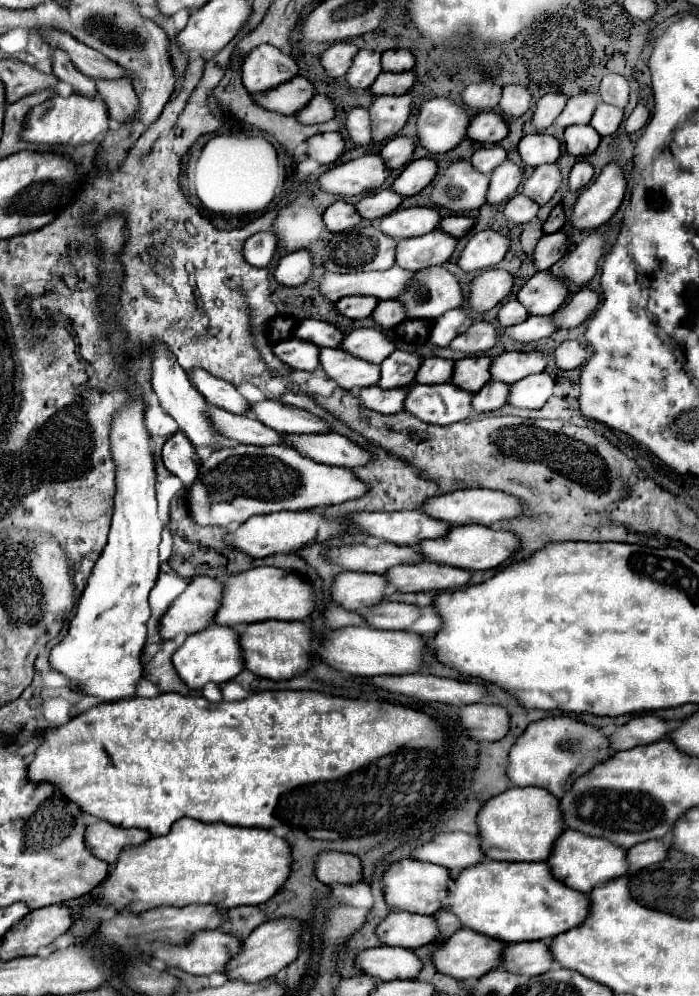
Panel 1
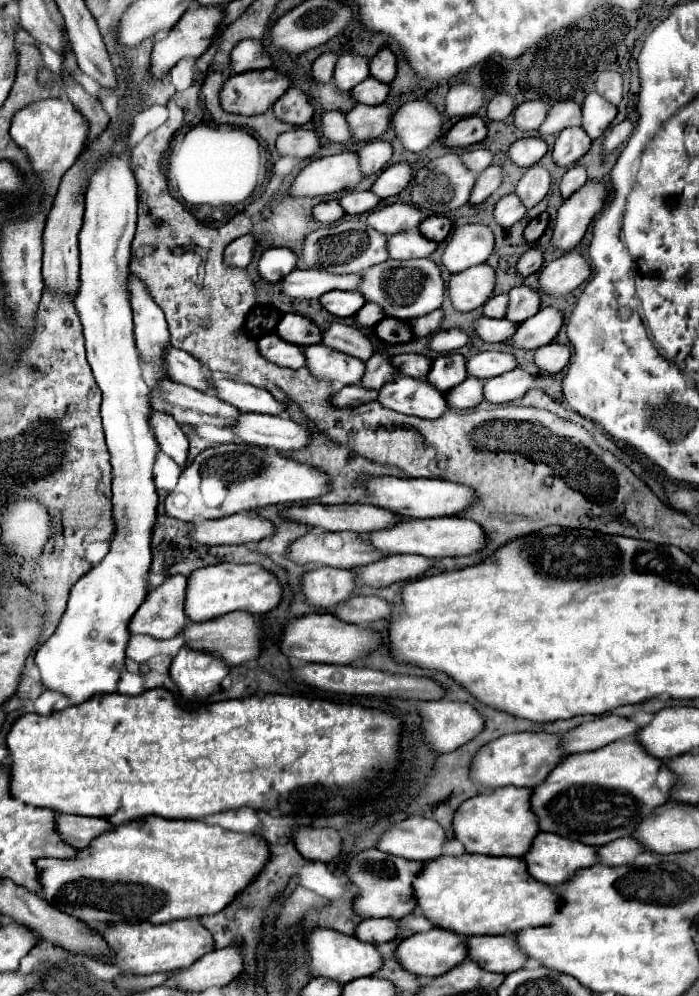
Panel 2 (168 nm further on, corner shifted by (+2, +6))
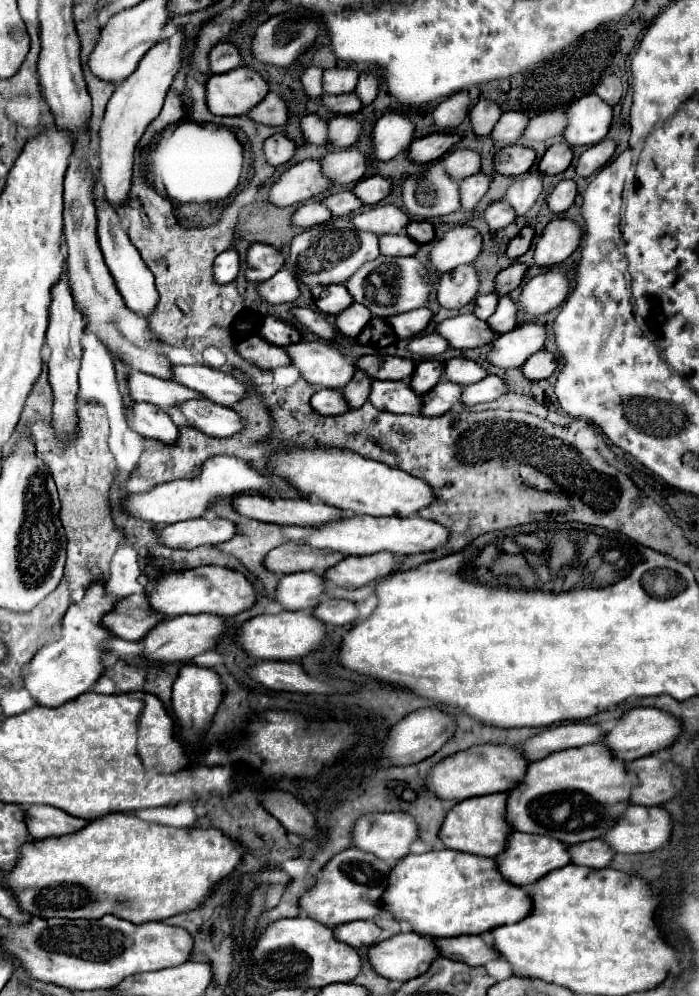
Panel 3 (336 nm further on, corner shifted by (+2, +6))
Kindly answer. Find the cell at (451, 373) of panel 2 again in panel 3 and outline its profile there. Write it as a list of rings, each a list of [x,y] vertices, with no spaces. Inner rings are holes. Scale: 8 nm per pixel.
[[[430,359],[430,361],[422,361],[416,365],[412,377],[410,377],[410,385],[412,389],[416,389],[416,393],[424,395],[428,393],[442,377],[442,371],[444,371],[444,365],[436,359]]]

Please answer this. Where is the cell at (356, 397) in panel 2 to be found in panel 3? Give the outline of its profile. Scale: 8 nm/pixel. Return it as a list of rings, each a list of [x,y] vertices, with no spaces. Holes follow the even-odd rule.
[[[320,389],[318,393],[312,395],[310,405],[320,415],[338,415],[338,413],[348,411],[348,405],[346,405],[342,393],[336,389]]]

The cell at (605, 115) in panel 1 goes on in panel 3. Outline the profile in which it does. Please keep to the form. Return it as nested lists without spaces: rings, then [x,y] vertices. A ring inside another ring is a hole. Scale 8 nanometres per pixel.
[[[588,93],[572,101],[572,107],[566,109],[566,121],[564,139],[570,145],[594,145],[600,143],[610,129],[612,107],[594,93]]]

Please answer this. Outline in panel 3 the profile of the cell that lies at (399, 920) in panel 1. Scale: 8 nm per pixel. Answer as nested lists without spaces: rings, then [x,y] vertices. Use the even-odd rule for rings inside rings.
[[[350,921],[344,925],[338,925],[334,929],[336,939],[352,945],[354,949],[358,947],[368,947],[376,943],[376,937],[382,933],[380,927],[376,927],[372,921]]]

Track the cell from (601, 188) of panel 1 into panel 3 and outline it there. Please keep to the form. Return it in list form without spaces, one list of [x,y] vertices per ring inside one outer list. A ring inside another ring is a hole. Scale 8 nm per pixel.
[[[564,217],[550,221],[534,249],[534,263],[538,267],[554,267],[568,259],[580,243],[580,227]]]

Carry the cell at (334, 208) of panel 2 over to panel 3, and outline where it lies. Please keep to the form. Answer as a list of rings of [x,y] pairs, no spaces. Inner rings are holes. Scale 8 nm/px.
[[[310,201],[310,203],[304,203],[302,207],[298,207],[298,211],[292,215],[292,225],[296,227],[314,227],[314,225],[320,225],[324,221],[328,221],[332,217],[332,213],[328,209],[324,209],[324,205],[320,201]]]

